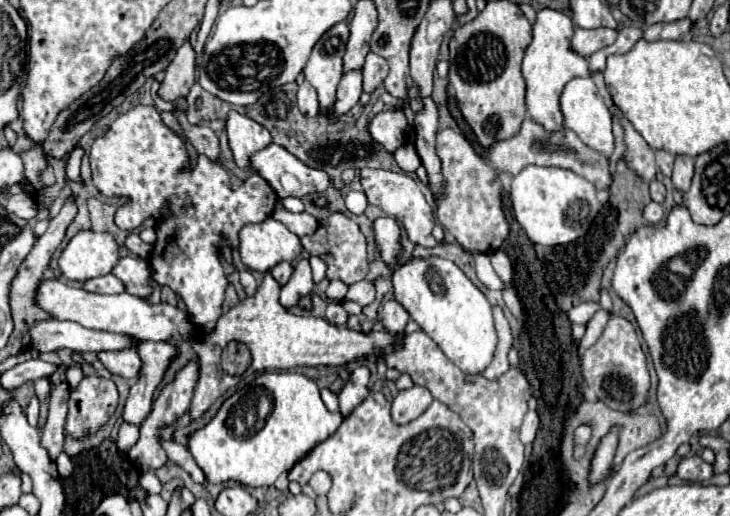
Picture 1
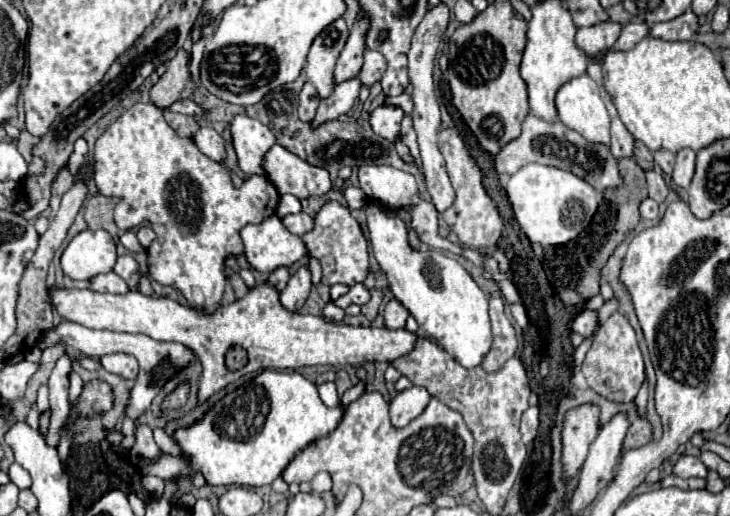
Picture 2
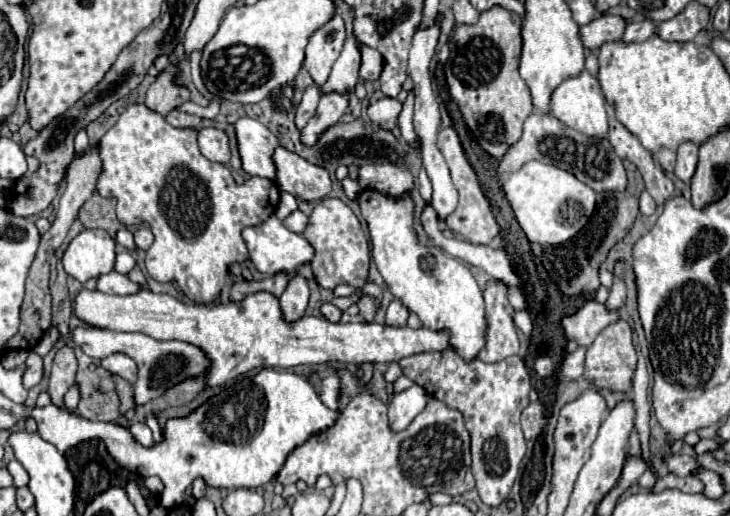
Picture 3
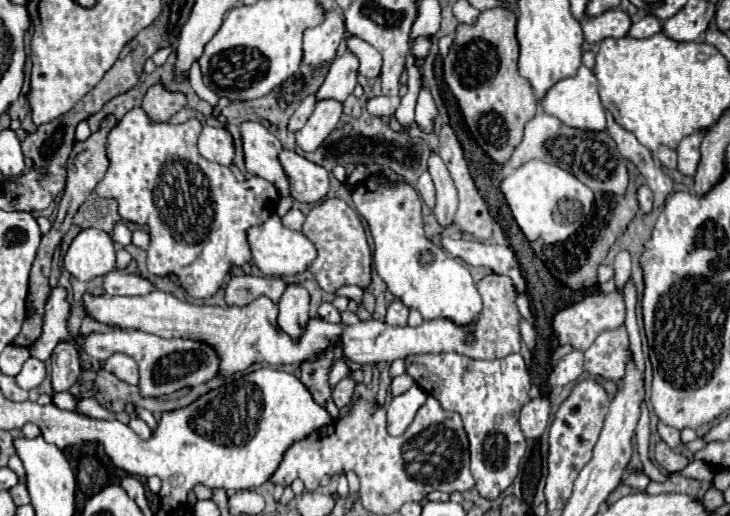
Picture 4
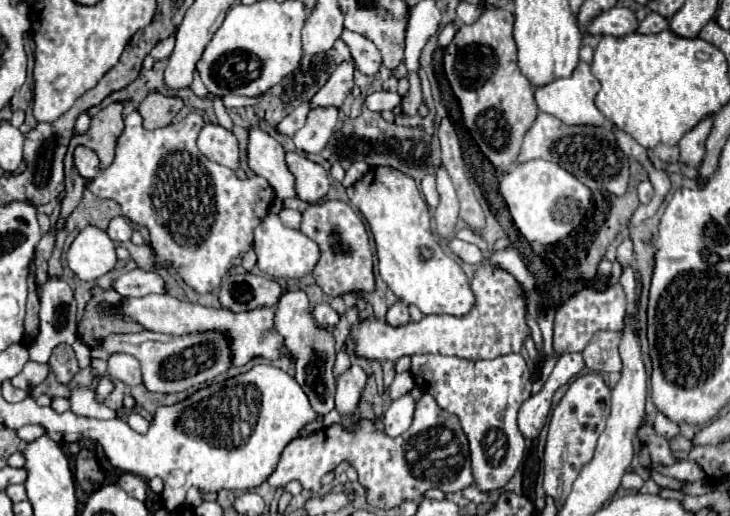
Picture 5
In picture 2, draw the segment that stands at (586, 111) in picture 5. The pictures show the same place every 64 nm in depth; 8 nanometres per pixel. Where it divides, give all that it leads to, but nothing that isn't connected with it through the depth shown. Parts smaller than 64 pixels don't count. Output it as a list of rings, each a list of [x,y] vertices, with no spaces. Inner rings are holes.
[[[582,74],[556,92],[558,118],[592,142],[610,142],[610,116],[600,98],[598,84]]]

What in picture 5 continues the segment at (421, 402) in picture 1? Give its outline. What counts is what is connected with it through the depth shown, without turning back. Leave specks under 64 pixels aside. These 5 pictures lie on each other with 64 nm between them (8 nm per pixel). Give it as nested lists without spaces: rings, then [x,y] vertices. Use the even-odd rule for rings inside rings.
[[[414,388],[402,398],[392,400],[390,408],[384,412],[384,430],[388,436],[400,436],[410,428],[412,416],[414,416],[414,404],[420,396],[422,396],[422,390]]]

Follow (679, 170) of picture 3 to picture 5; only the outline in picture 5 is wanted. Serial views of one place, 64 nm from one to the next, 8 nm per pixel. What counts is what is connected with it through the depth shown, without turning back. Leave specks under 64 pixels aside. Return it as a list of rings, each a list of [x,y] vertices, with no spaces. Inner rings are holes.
[[[714,116],[704,118],[698,126],[694,126],[680,142],[680,160],[692,166],[698,166],[702,162],[702,158],[706,156],[706,138],[712,132],[712,124],[714,124]]]

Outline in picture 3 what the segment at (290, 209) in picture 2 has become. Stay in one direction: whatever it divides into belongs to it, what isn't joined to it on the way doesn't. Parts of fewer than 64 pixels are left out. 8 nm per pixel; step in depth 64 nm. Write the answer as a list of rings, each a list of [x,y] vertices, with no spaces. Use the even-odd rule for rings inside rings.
[[[284,192],[282,196],[280,196],[280,204],[276,206],[275,215],[280,219],[284,220],[286,216],[290,213],[294,212],[298,208],[298,204],[296,204],[296,198],[292,196],[292,194],[288,194],[288,192]]]

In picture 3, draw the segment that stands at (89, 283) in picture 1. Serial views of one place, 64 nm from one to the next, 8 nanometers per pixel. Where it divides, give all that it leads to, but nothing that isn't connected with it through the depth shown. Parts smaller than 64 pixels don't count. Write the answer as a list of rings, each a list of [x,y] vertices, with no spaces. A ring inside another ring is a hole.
[[[112,270],[98,278],[98,290],[106,292],[106,294],[136,294],[142,288],[140,288],[140,284],[132,282],[128,276]]]

